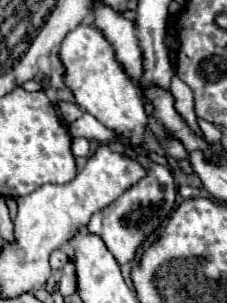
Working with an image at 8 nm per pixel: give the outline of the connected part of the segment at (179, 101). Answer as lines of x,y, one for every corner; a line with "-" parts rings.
173,76
171,94
175,98
175,110
179,110
179,116
187,122
187,126
191,126
191,130
195,130
195,134
199,134
203,138
203,132
197,124
197,116
193,112
193,92
189,90
189,86
185,82
181,82
177,76

